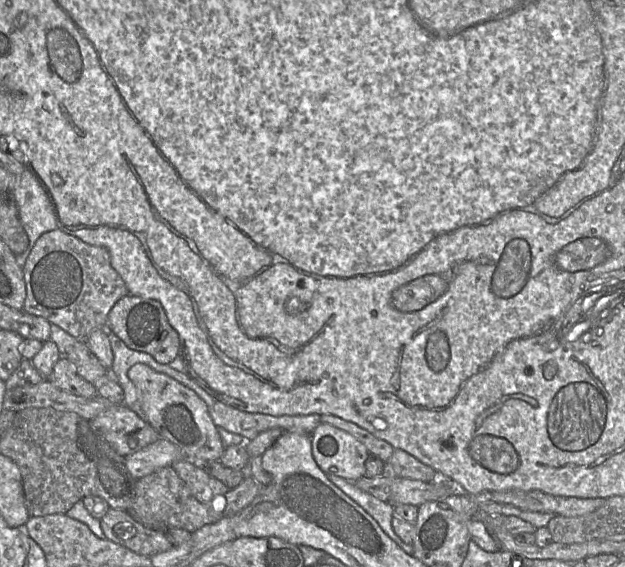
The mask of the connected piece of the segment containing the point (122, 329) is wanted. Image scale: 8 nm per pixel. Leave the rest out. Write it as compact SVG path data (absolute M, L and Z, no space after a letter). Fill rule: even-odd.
M125 295L110 310L106 329L117 335L128 348L151 355L160 364L169 364L179 354L179 336L170 325L166 313L157 300Z

